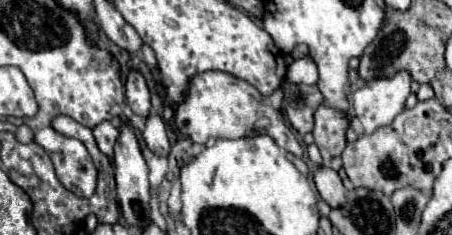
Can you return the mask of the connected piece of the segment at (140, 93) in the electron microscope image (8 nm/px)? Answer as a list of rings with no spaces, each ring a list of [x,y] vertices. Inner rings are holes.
[[[130,71],[126,79],[126,99],[132,113],[140,117],[148,117],[150,113],[150,91],[146,87],[144,77],[138,71]]]

